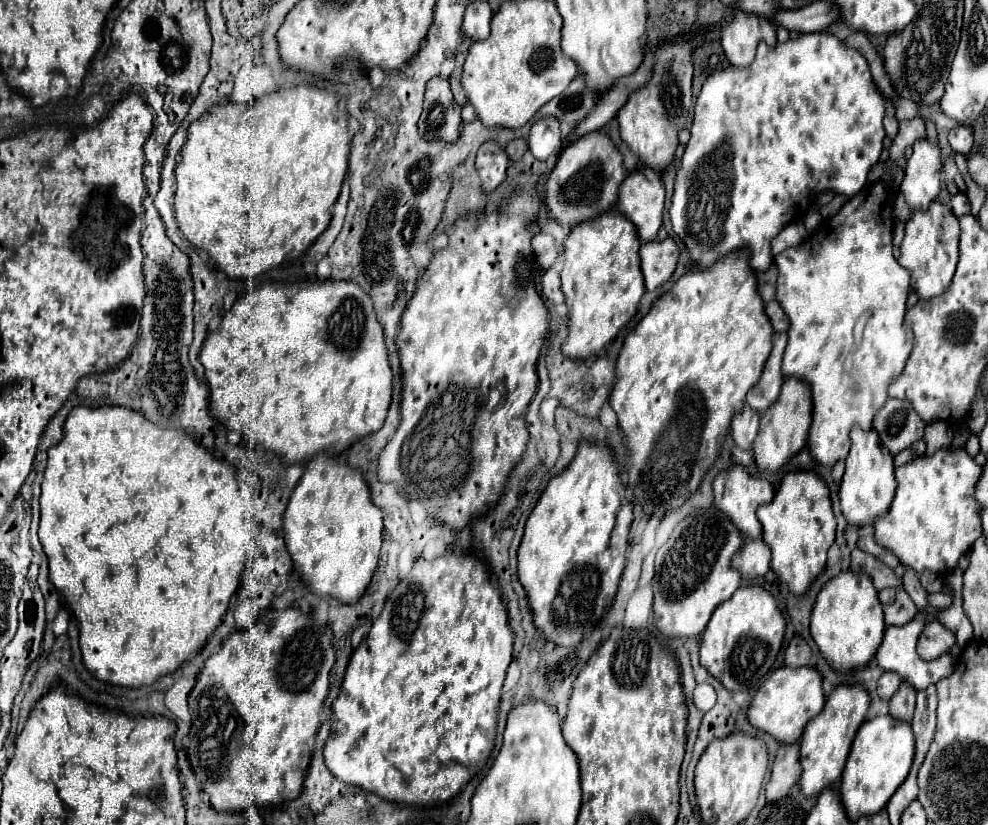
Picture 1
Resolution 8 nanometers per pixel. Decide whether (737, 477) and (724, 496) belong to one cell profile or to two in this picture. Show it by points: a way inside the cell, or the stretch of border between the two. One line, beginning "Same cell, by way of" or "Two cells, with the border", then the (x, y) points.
Same cell, by way of (738, 493)

